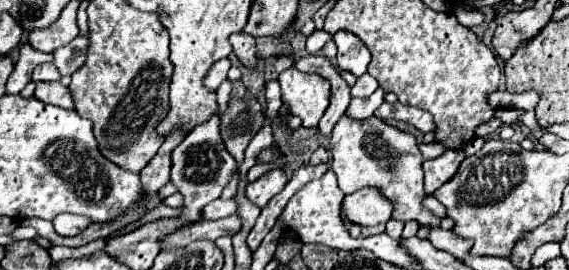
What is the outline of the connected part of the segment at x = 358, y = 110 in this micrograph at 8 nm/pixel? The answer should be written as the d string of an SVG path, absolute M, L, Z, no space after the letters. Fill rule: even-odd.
M378 87L368 99L352 99L346 113L354 119L368 119L382 105L384 95L386 95L386 91L382 87Z

